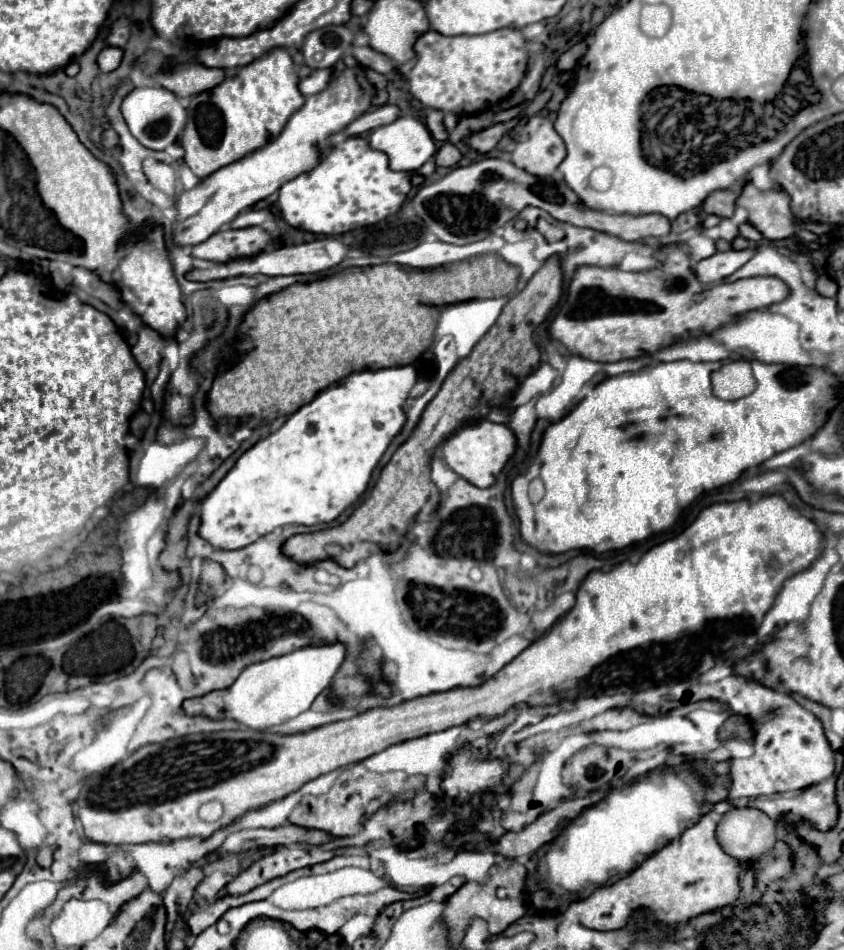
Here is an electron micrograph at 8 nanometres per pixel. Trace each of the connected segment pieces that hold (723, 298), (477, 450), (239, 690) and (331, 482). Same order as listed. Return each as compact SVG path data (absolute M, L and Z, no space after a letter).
M662 243L660 253L662 265L650 271L628 273L620 267L578 267L556 307L550 337L562 343L570 355L590 361L634 359L652 355L674 337L710 333L738 313L768 307L788 295L786 285L776 277L752 277L700 289L700 281L690 271L690 257L682 249Z
M480 419L480 421L468 423L464 427L460 427L456 433L452 433L438 447L438 453L442 453L444 463L454 473L464 477L472 485L476 485L476 487L490 487L494 483L496 475L500 473L500 469L504 467L504 463L514 453L514 445L516 445L516 437L514 437L514 433L506 425L498 425L498 423L490 423L486 419Z
M342 641L324 645L304 645L304 649L294 649L292 653L248 665L230 687L204 693L200 697L184 699L182 711L190 717L198 715L208 717L212 721L232 719L244 727L262 731L276 725L284 725L286 721L310 709L314 699L330 685L344 659L346 645Z
M406 365L396 369L352 373L336 385L320 391L310 403L302 405L294 415L290 415L280 429L244 451L224 479L200 499L198 535L214 549L230 551L242 549L284 525L318 525L334 521L364 493L376 463L406 423L402 405L414 383L416 369Z

